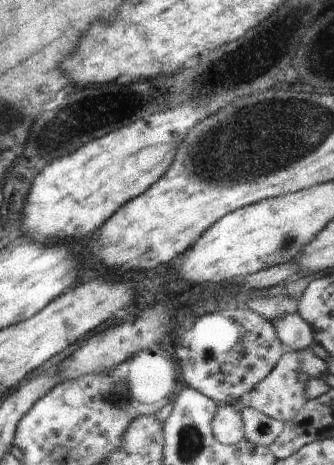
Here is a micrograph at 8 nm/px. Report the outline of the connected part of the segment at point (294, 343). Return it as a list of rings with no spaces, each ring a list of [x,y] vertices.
[[[288,313],[273,322],[282,346],[292,351],[308,350],[313,334],[308,323],[297,313]]]

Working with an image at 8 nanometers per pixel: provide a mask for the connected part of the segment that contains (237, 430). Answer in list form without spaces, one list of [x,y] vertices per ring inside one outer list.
[[[219,405],[212,419],[211,429],[215,439],[225,445],[244,442],[245,432],[241,405]]]

